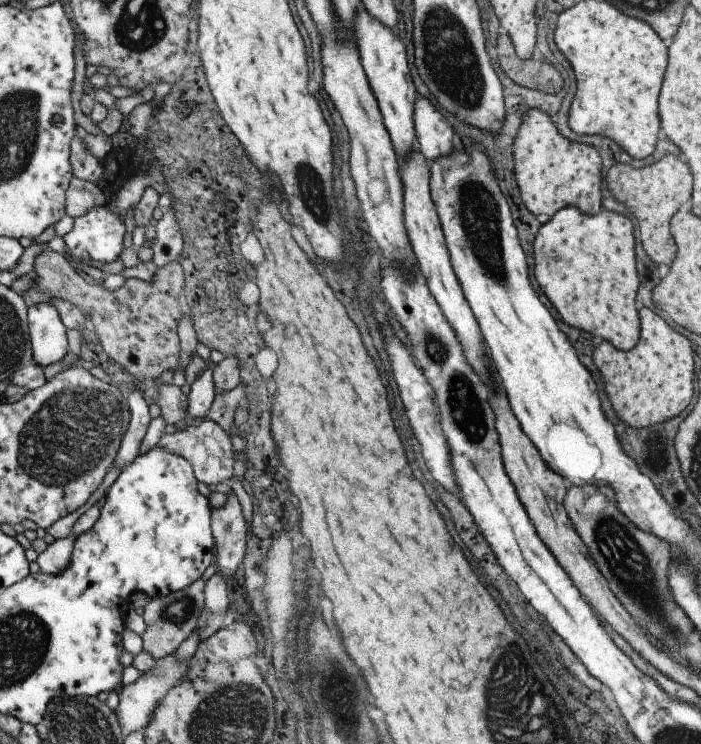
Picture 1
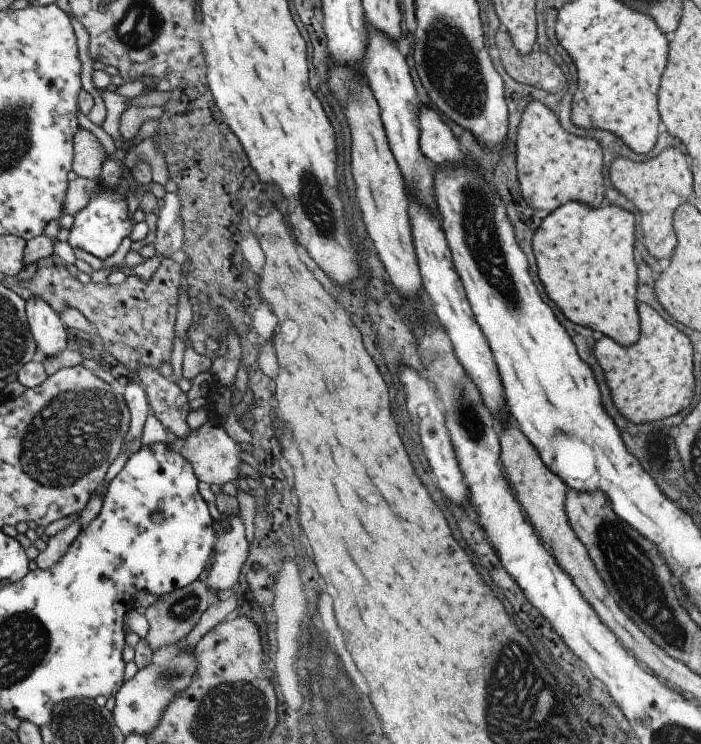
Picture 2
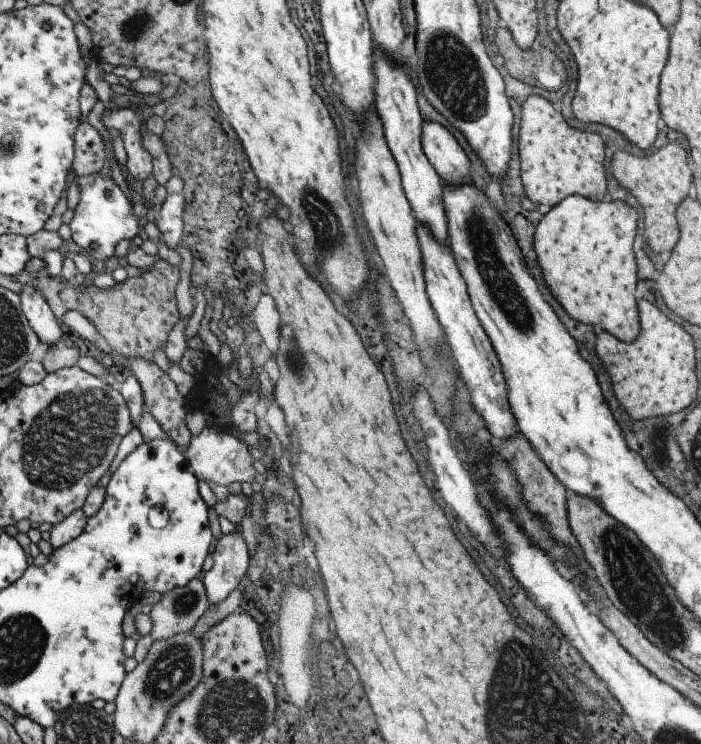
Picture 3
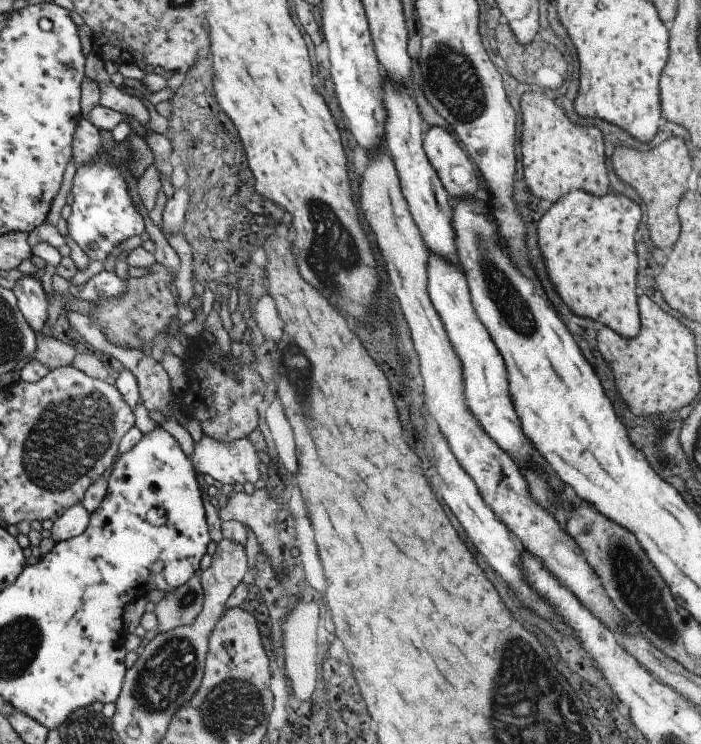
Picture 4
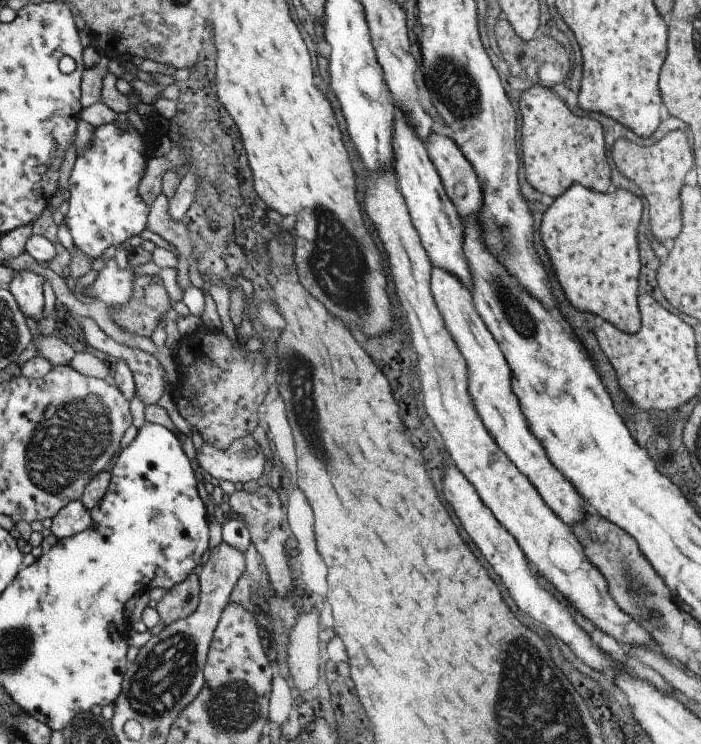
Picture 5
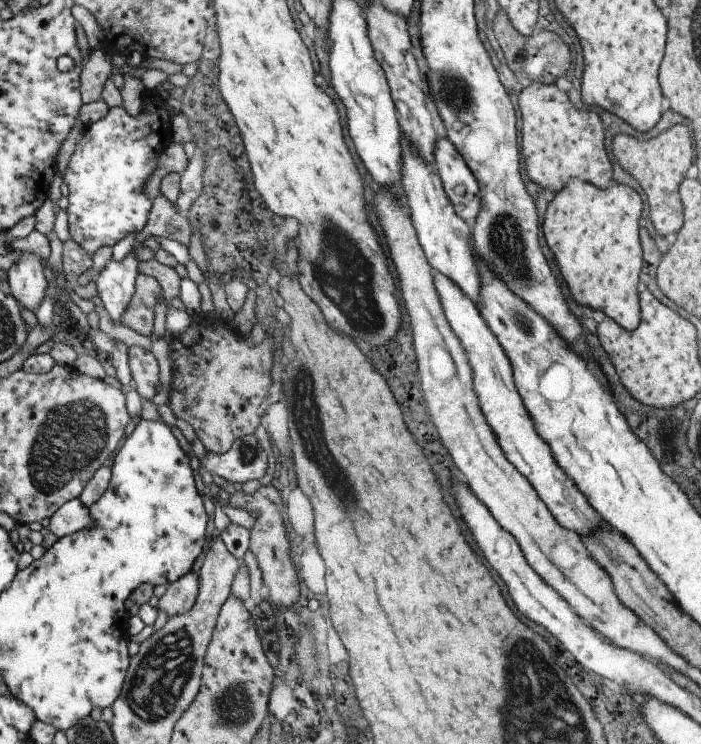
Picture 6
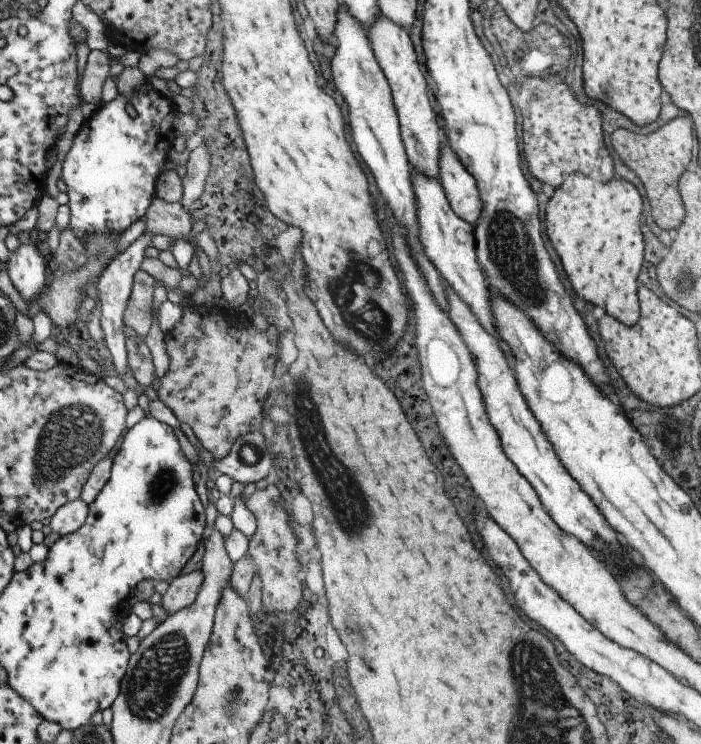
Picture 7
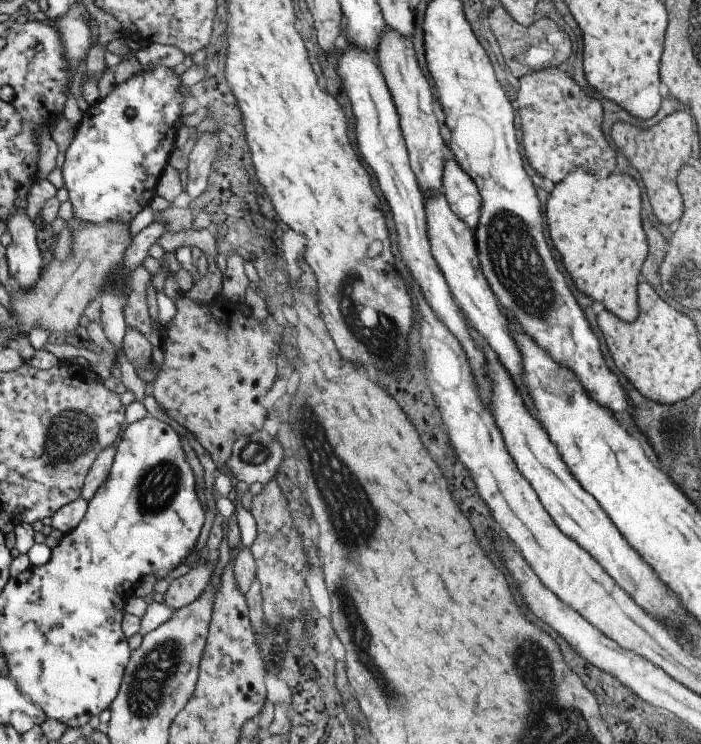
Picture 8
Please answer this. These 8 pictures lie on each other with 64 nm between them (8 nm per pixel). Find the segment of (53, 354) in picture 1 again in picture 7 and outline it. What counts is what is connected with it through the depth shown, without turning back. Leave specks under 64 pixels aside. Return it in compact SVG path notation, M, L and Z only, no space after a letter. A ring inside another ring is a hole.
M28 233L17 235L20 245L8 253L6 273L20 297L29 304L46 288L46 258L37 253L37 248L28 239Z

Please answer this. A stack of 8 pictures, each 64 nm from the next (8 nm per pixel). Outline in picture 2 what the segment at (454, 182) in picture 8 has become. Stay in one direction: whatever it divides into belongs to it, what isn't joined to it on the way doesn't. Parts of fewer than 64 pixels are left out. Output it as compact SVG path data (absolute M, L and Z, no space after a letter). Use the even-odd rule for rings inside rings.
M420 104L418 108L419 150L425 160L430 164L435 164L435 167L463 161L458 142L442 119L443 117L433 107Z

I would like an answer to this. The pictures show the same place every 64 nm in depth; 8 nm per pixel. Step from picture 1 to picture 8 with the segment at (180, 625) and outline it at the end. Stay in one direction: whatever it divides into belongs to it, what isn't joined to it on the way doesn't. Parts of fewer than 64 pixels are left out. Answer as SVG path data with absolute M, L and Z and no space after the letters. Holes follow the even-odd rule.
M205 562L201 566L193 565L192 570L171 579L167 590L162 594L162 603L172 611L187 606L202 593L210 576L211 567Z

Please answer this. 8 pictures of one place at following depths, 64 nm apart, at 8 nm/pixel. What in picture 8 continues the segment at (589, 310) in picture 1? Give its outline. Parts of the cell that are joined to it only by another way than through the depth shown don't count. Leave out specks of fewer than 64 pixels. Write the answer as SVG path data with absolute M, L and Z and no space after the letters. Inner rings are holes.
M581 167L569 171L555 184L545 204L549 238L561 254L563 268L573 280L573 286L627 323L637 318L635 286L648 251L639 212L639 188L630 176L615 171L609 178L601 178Z

